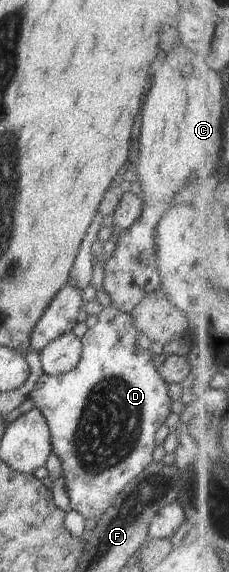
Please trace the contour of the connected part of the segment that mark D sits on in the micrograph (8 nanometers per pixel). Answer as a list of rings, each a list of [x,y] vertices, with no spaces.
[[[112,304],[97,316],[96,326],[89,328],[81,338],[82,356],[76,368],[58,376],[42,374],[34,390],[28,394],[28,399],[44,416],[51,431],[53,454],[58,456],[63,468],[71,510],[76,510],[85,520],[94,520],[96,524],[126,484],[152,464],[152,452],[156,446],[154,436],[162,424],[174,418],[177,408],[168,396],[168,384],[154,368],[153,353],[147,354],[136,344],[139,330],[132,315]]]

